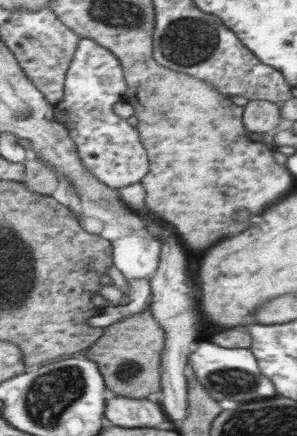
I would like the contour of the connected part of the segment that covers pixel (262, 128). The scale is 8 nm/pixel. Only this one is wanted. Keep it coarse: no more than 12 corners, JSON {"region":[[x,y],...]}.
{"region":[[246,102],[242,124],[268,134],[279,119],[279,104]]}

